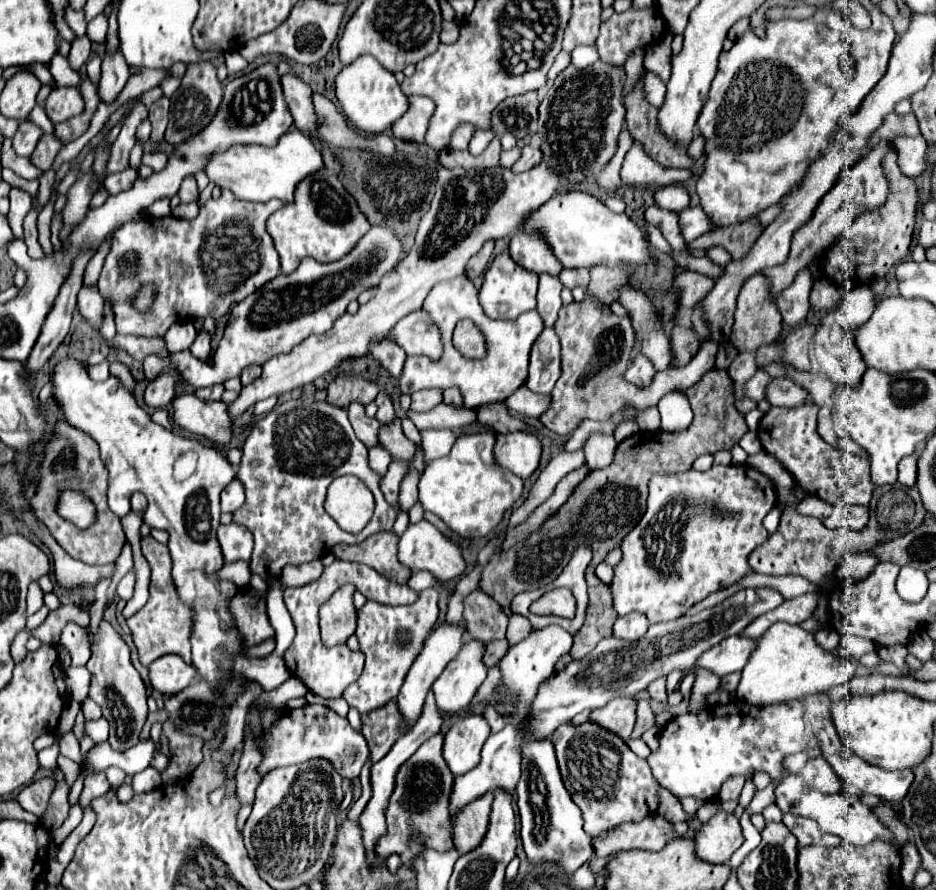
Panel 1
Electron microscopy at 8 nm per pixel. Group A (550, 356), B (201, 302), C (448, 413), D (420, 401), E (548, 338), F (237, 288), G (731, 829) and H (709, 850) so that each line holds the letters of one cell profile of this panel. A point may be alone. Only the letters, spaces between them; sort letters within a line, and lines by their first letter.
A E
B F
C
D
G H

